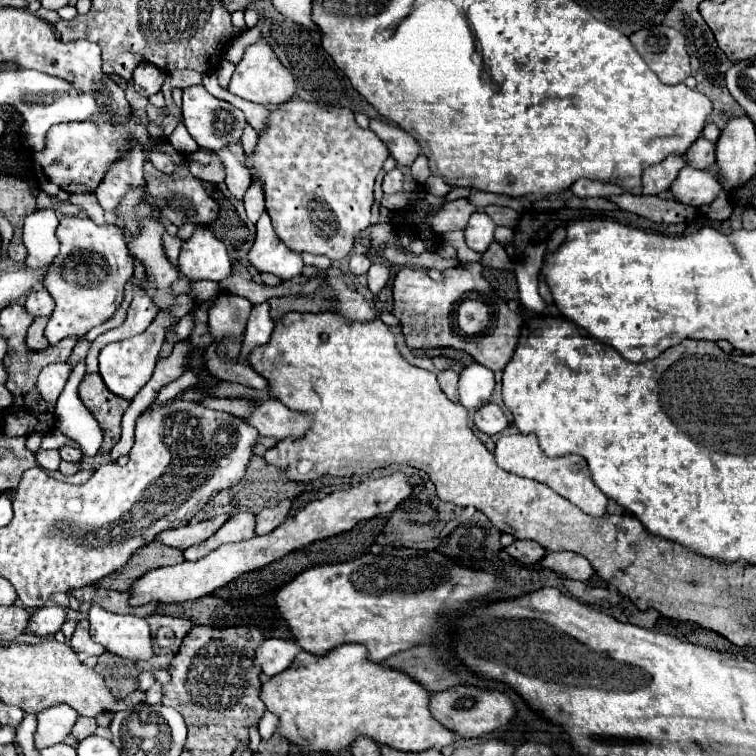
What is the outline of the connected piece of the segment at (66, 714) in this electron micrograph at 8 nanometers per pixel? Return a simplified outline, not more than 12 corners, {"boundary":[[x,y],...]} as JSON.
{"boundary":[[71,705],[37,715],[35,747],[61,743],[77,723]]}

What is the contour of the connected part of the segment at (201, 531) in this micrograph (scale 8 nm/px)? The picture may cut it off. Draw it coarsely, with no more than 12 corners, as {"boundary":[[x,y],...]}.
{"boundary":[[229,513],[161,533],[157,539],[185,551],[209,539]]}

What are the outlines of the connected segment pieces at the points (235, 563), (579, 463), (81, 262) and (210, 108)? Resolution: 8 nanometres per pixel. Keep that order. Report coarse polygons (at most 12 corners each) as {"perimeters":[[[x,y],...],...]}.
{"perimeters":[[[401,471],[307,503],[267,535],[133,583],[133,607],[199,599],[313,541],[391,513]],[[535,435],[499,437],[495,461],[593,517],[607,497],[579,455],[551,459]],[[63,217],[43,283],[49,345],[123,303],[135,261],[119,227]],[[203,85],[183,89],[183,123],[199,147],[241,139],[243,111]]]}

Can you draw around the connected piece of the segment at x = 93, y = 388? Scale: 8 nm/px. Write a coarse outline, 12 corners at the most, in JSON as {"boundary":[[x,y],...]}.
{"boundary":[[87,373],[79,397],[105,431],[101,451],[121,437],[129,401],[109,393]]}

